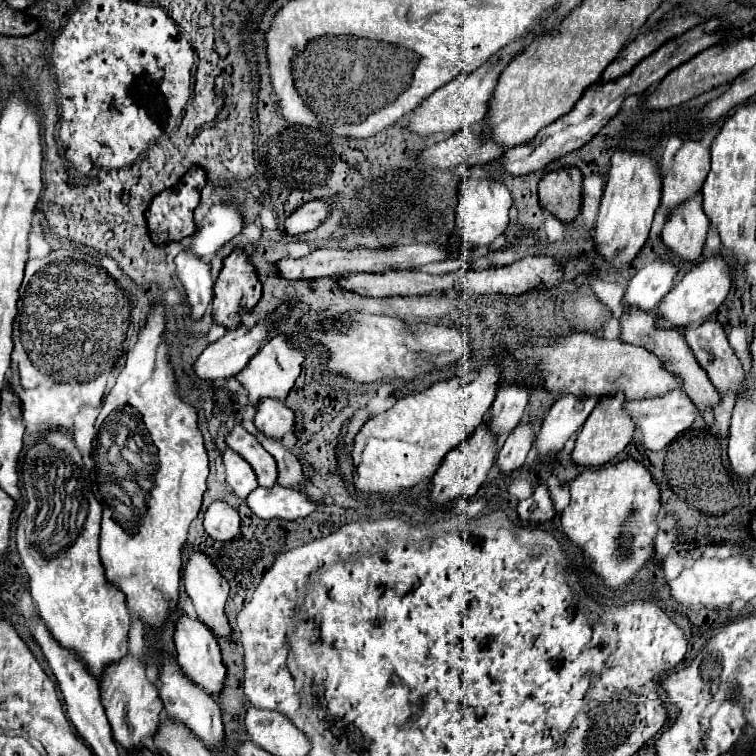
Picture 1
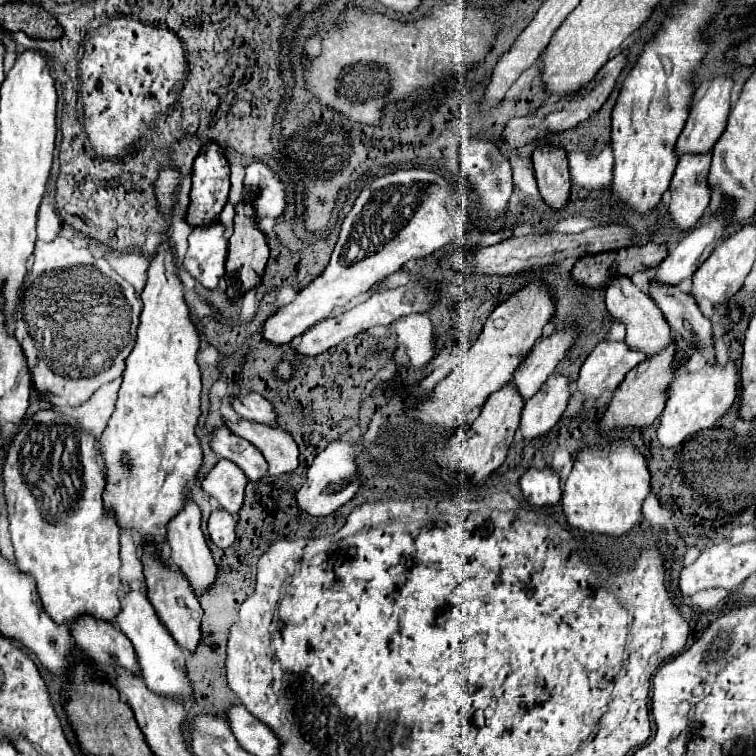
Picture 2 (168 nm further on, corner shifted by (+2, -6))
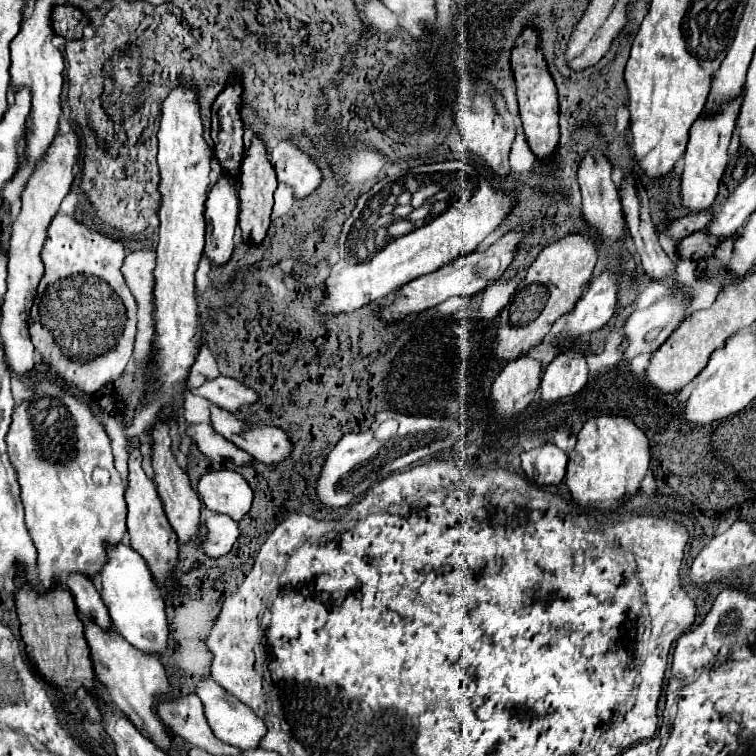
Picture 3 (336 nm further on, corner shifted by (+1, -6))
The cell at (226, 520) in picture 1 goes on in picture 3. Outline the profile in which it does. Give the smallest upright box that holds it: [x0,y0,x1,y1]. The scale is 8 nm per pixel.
[201,515,239,559]

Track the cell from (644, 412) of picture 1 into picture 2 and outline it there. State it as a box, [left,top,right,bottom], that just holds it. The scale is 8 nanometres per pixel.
[656,355,738,447]

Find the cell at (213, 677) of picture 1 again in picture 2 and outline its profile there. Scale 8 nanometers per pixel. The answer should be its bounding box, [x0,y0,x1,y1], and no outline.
[142,547,202,653]

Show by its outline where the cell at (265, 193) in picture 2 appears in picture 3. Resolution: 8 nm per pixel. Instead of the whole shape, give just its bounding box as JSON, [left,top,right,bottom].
[269,139,323,199]

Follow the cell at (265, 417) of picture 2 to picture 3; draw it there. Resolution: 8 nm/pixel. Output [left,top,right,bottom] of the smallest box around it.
[191,375,257,411]

